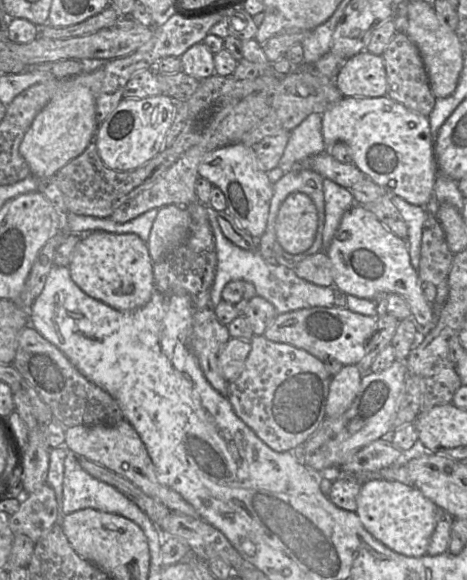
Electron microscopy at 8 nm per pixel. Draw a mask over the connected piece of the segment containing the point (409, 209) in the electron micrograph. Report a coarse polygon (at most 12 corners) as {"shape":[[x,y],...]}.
{"shape":[[396,195],[391,201],[408,226],[408,252],[418,271],[425,207]]}

